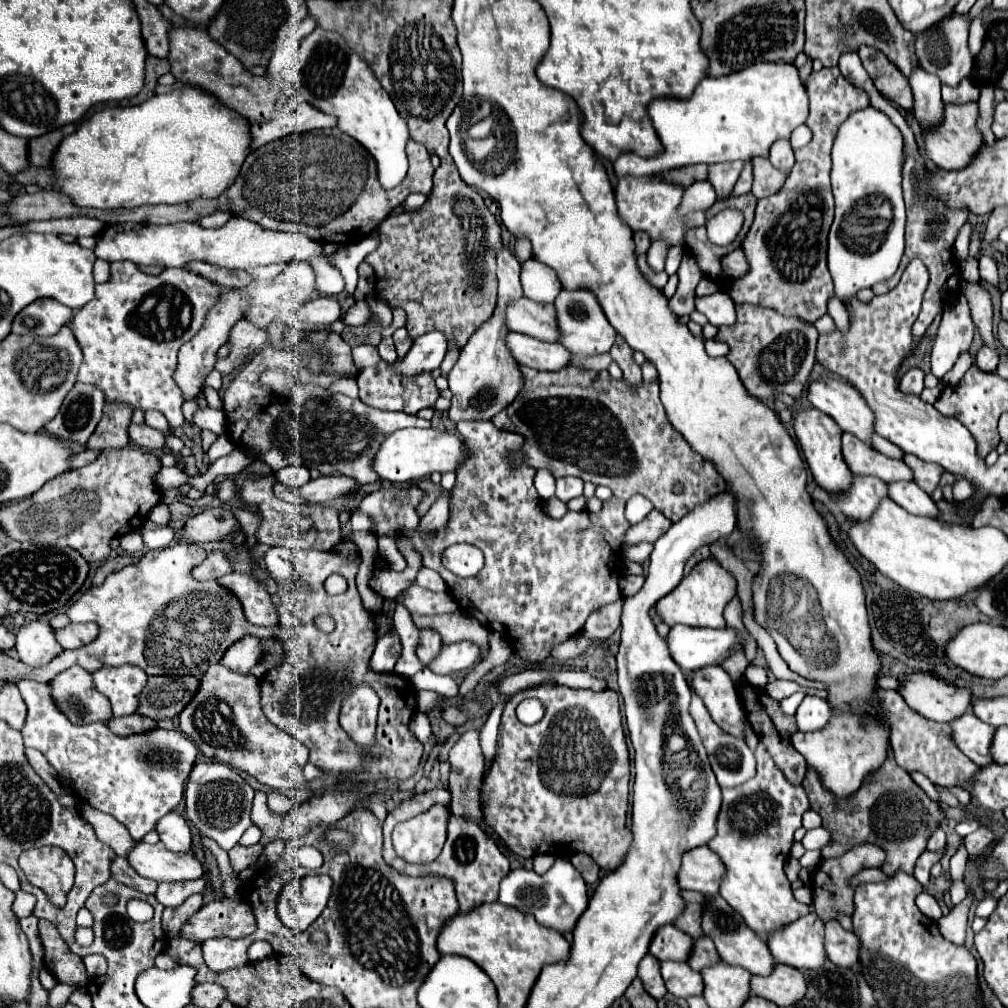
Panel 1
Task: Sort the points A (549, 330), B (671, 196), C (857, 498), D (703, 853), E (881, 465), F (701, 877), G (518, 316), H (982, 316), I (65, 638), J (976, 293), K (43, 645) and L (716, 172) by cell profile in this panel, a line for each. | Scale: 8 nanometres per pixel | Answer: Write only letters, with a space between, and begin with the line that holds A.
A G
B
C
D F
E
H J
I
K
L

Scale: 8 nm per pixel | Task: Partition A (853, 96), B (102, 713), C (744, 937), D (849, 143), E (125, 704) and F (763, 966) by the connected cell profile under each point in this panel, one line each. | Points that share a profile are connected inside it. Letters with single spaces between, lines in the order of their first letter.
A
B
C F
D
E

